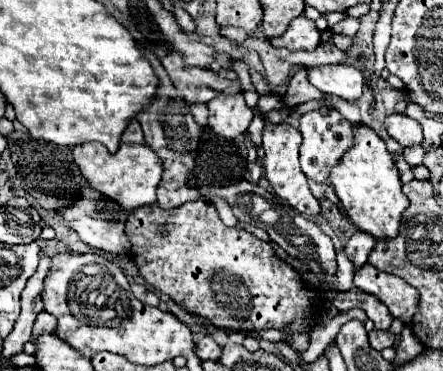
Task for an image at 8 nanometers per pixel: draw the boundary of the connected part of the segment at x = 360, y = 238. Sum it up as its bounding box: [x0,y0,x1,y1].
[344,230,374,268]

